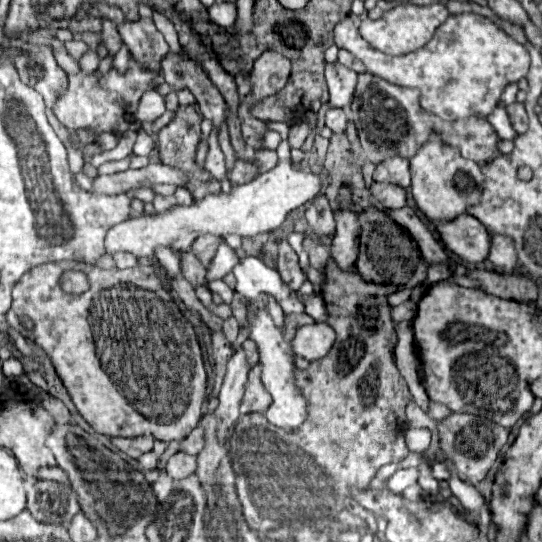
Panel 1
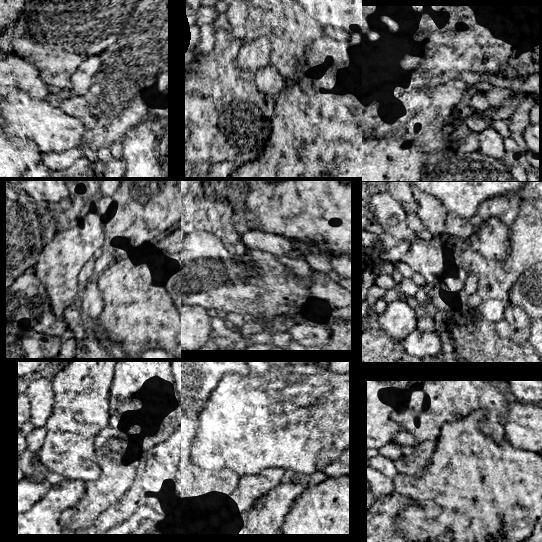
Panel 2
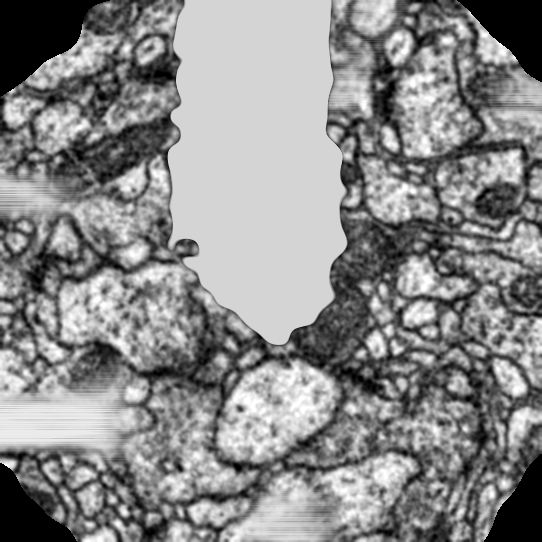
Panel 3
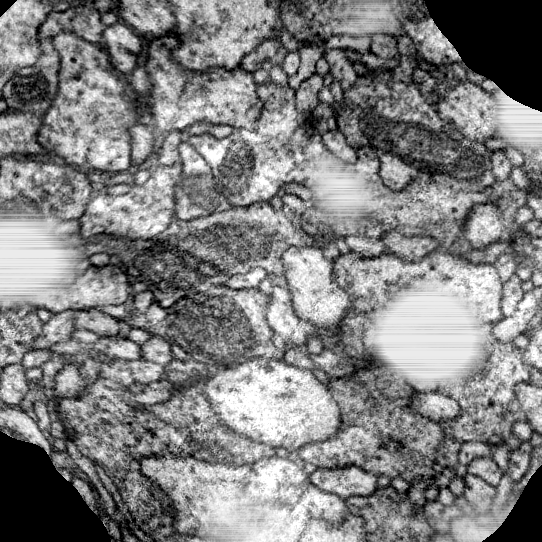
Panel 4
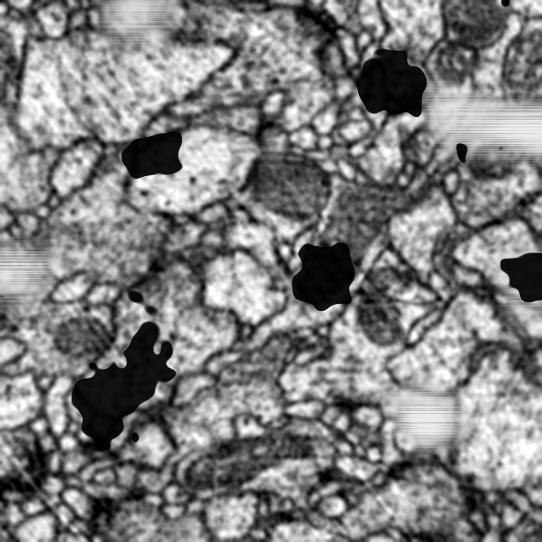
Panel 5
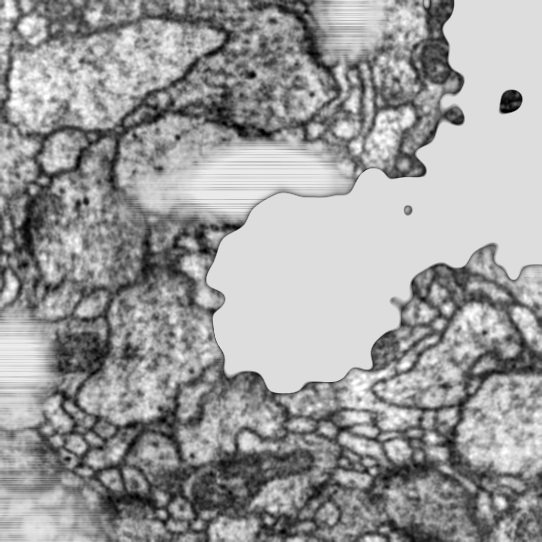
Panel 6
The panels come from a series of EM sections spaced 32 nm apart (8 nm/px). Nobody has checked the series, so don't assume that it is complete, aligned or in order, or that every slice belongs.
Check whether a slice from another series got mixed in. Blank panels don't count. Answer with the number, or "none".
1

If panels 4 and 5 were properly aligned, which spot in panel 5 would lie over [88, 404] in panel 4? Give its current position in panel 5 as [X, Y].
[306, 54]

